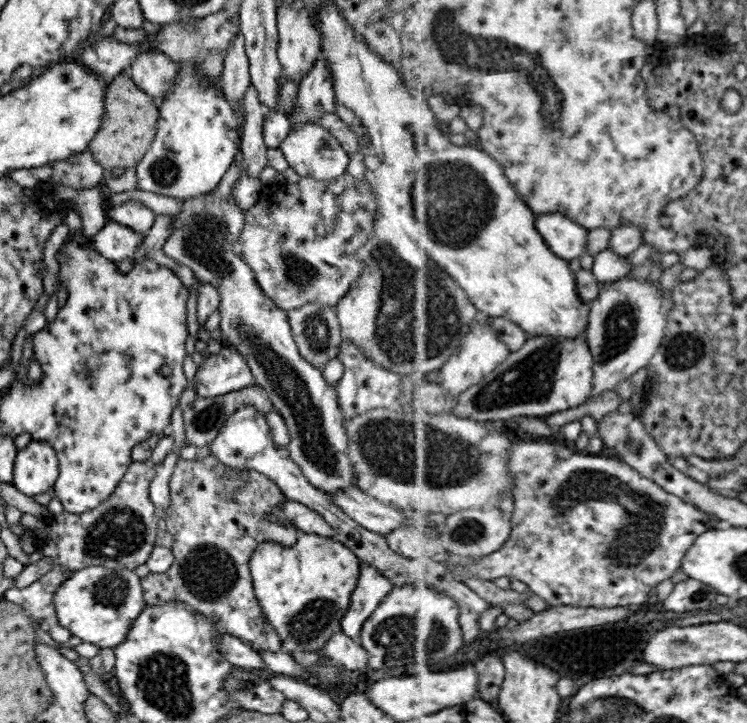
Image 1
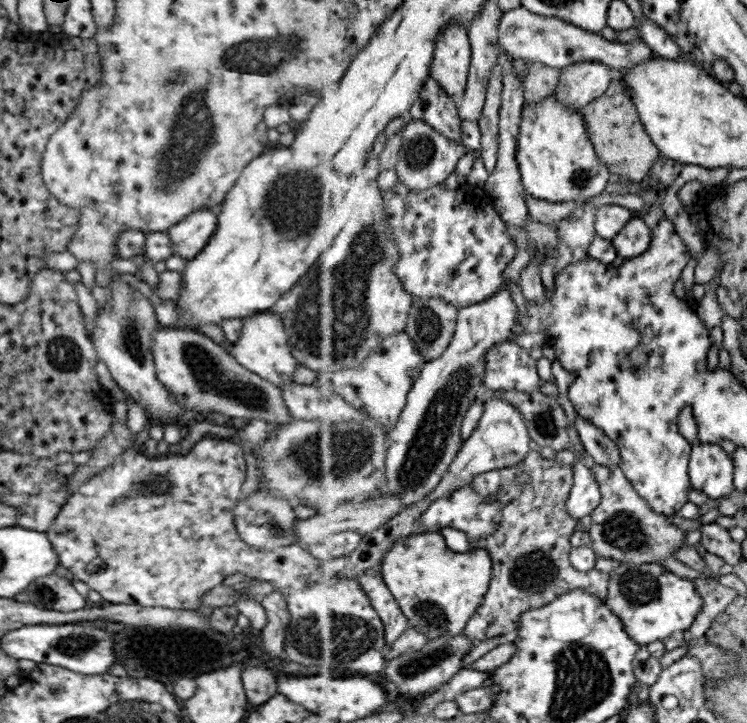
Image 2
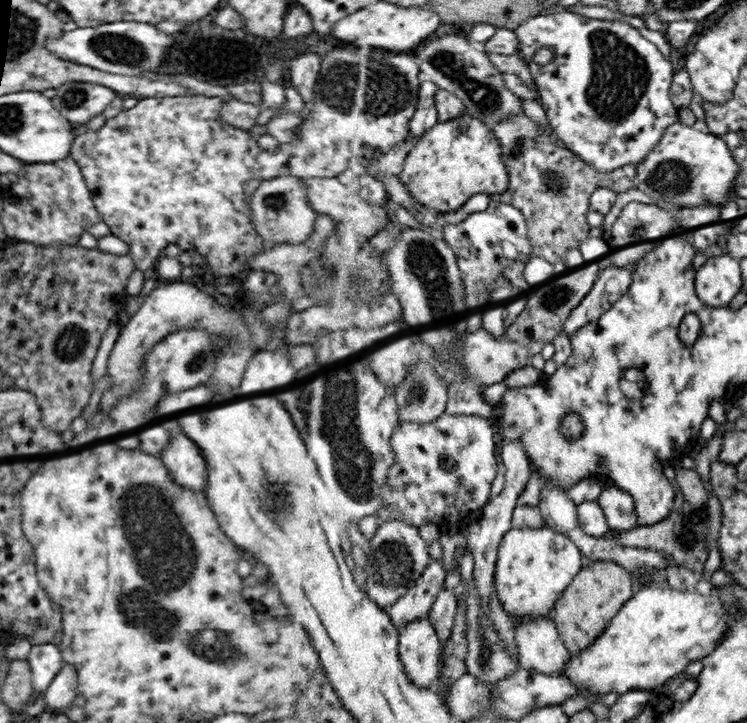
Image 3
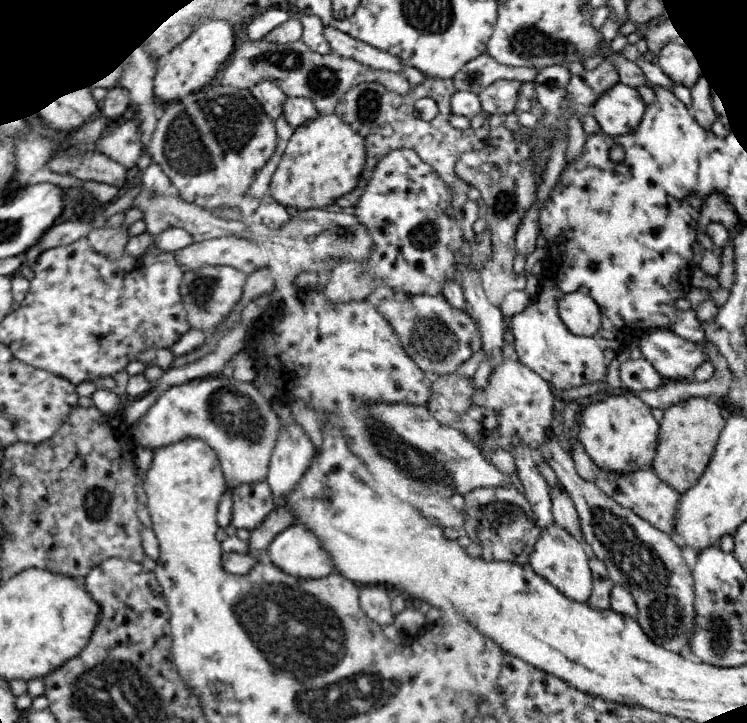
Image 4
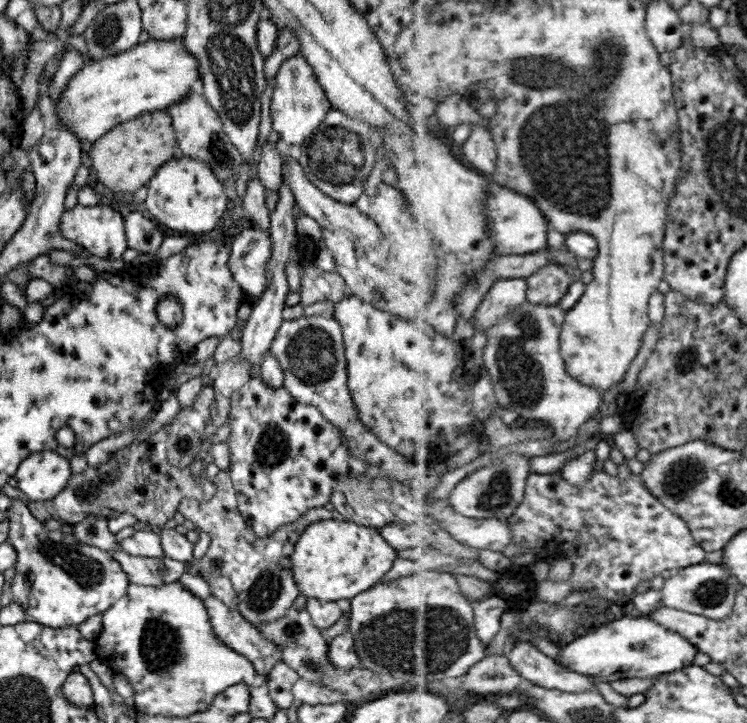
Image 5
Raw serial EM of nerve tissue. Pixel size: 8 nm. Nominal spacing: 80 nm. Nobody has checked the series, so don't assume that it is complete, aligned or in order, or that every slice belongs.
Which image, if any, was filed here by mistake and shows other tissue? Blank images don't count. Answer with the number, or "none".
none

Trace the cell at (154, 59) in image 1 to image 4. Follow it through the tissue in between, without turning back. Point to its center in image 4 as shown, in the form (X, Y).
(643, 491)

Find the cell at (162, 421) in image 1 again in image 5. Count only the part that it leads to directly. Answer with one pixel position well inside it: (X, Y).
(95, 363)

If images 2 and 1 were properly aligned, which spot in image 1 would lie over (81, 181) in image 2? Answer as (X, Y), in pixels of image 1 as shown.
(665, 181)

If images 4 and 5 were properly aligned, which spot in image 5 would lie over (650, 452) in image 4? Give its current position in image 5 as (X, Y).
(168, 156)

